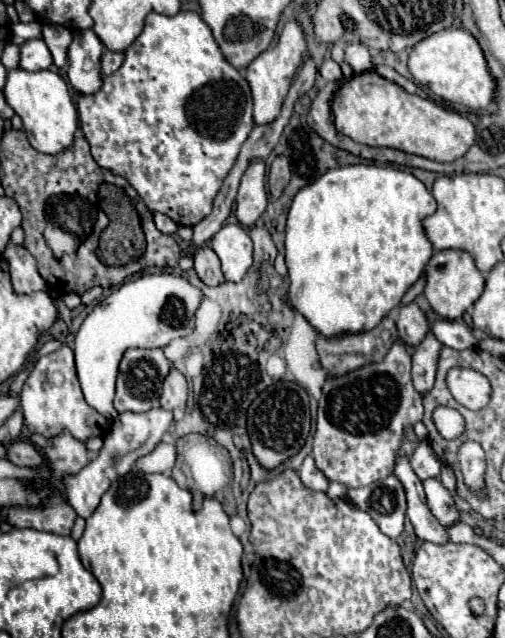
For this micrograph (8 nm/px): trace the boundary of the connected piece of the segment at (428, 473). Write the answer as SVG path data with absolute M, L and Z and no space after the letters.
M420 442L420 446L414 450L414 454L410 456L410 464L412 470L416 472L416 476L420 480L428 480L428 478L438 478L440 474L440 466L442 462L438 460L438 456L432 452L428 442Z

